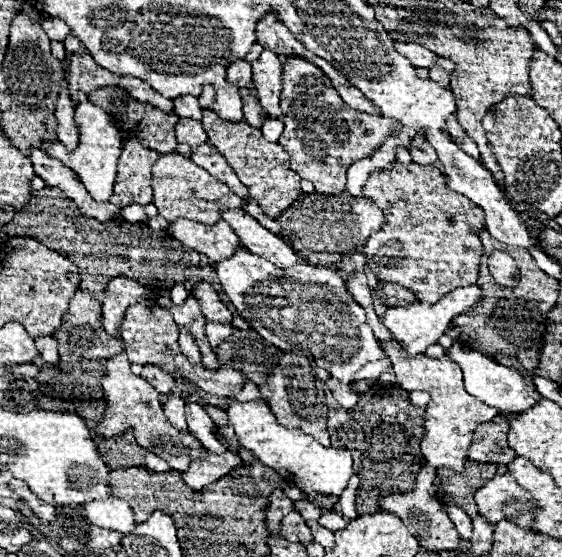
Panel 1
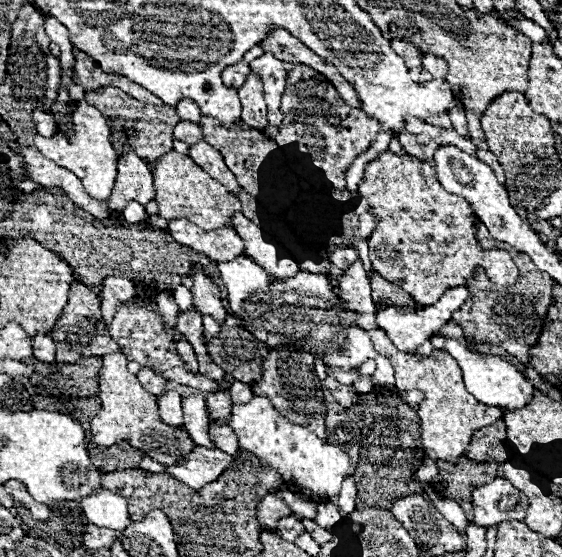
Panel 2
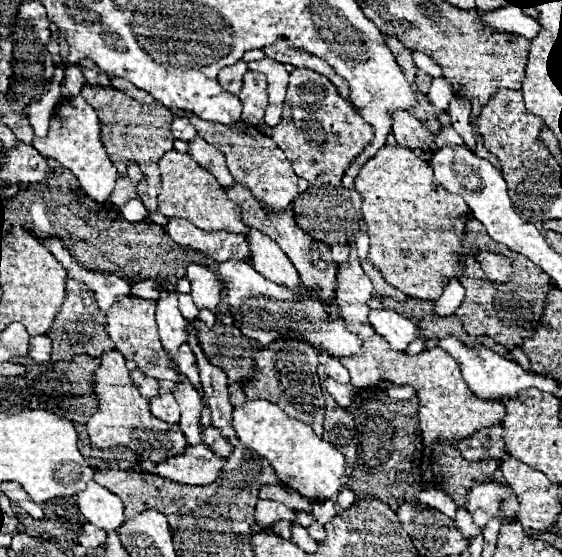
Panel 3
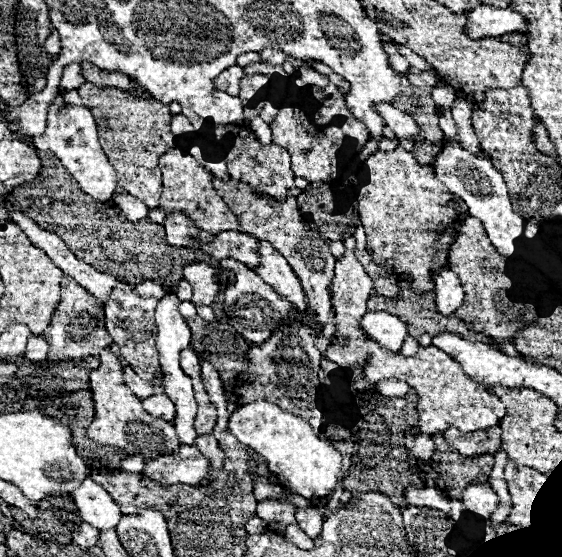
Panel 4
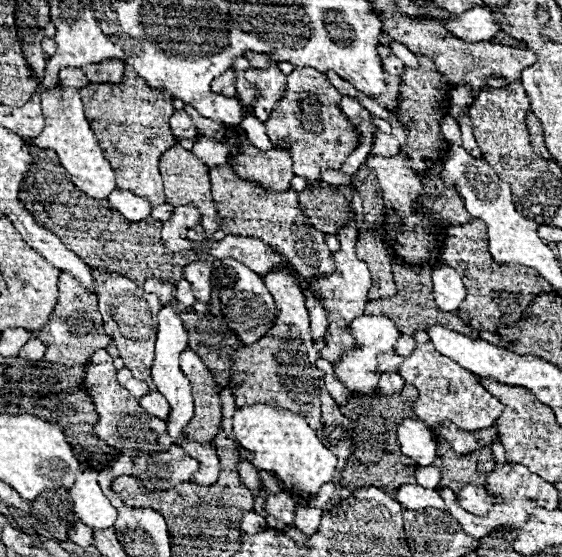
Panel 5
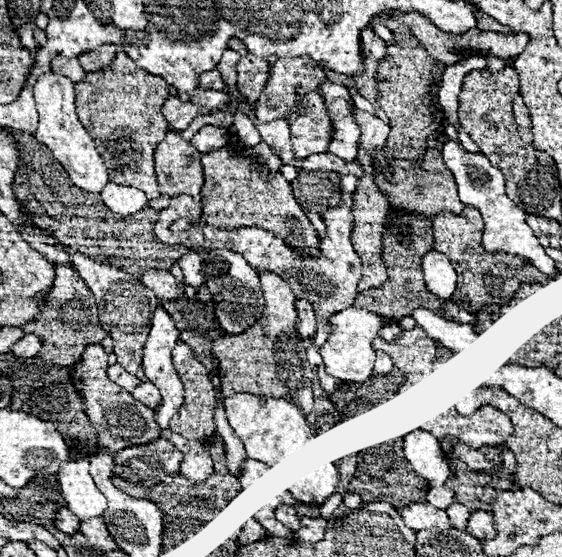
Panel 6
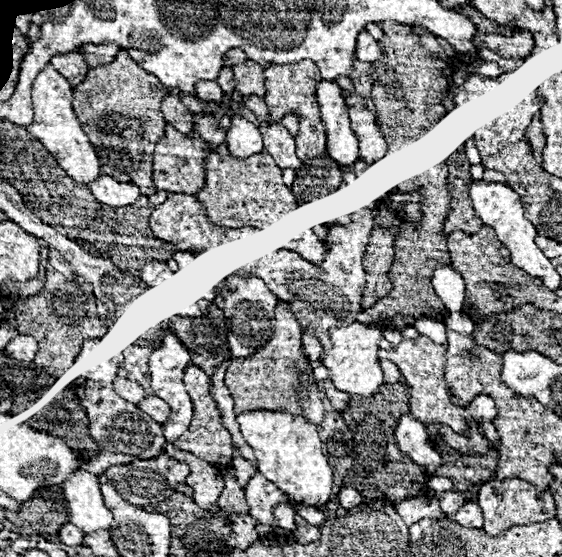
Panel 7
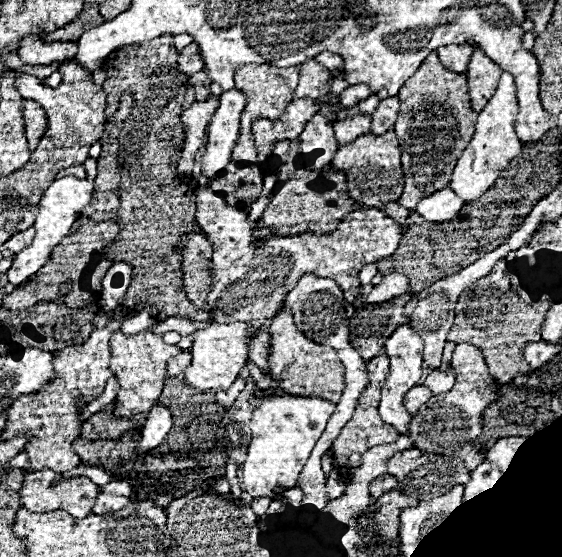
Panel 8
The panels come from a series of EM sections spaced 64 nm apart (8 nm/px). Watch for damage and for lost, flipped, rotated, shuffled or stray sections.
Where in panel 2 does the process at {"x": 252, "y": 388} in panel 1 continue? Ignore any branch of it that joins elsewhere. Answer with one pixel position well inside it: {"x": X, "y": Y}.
{"x": 242, "y": 393}

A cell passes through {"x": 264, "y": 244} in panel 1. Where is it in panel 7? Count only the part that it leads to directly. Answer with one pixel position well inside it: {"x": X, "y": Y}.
{"x": 279, "y": 377}

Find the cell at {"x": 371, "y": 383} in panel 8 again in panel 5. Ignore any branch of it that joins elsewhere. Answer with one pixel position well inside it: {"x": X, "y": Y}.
{"x": 203, "y": 429}

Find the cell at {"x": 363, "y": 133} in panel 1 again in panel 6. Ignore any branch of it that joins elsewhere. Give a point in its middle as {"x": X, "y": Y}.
{"x": 293, "y": 92}

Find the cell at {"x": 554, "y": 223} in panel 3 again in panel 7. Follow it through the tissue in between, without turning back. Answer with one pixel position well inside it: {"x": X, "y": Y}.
{"x": 552, "y": 248}

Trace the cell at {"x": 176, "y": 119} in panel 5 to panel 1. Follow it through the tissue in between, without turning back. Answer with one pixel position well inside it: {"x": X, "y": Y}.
{"x": 189, "y": 132}

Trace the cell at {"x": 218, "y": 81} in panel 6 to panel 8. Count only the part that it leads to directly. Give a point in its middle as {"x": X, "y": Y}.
{"x": 353, "y": 94}

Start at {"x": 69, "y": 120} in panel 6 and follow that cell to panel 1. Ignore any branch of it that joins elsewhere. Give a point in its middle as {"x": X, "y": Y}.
{"x": 95, "y": 162}

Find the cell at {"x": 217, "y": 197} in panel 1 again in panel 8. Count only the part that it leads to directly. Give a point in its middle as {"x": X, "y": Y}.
{"x": 372, "y": 162}

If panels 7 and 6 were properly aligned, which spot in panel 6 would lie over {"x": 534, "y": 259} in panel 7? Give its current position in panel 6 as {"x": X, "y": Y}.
{"x": 521, "y": 240}

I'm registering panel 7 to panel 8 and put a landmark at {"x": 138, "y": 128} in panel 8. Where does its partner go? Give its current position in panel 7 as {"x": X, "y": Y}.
{"x": 414, "y": 116}

